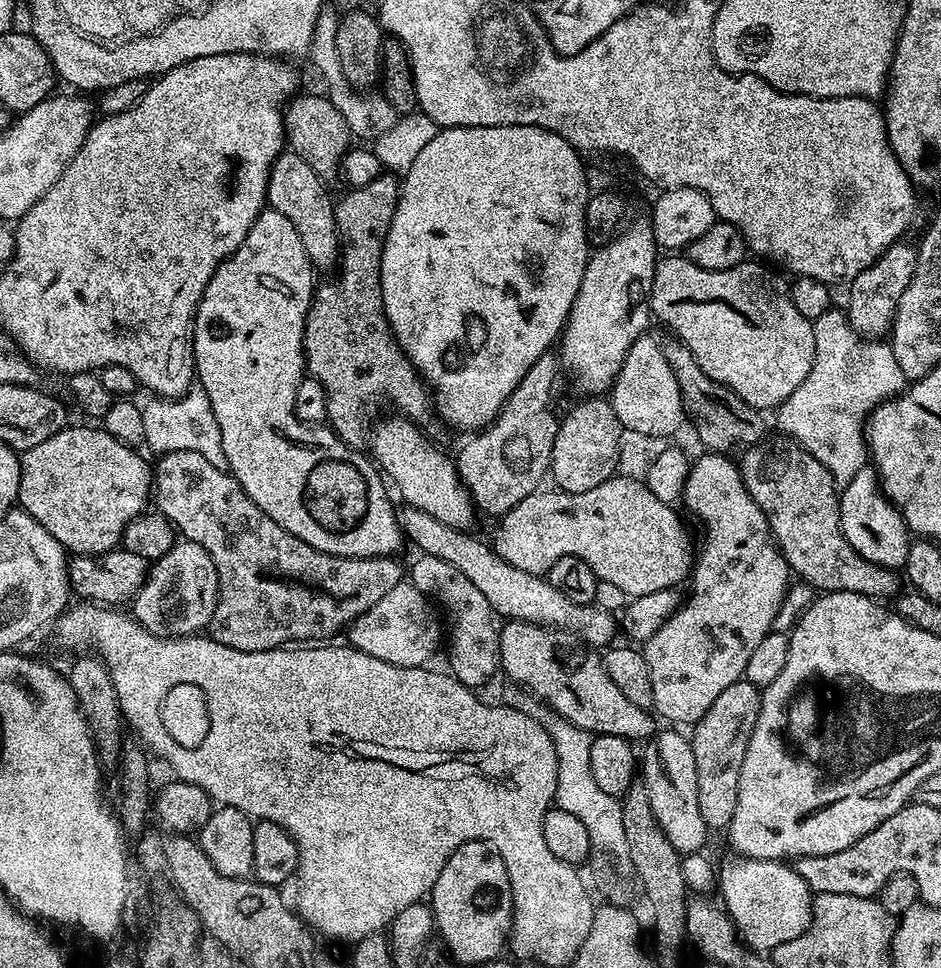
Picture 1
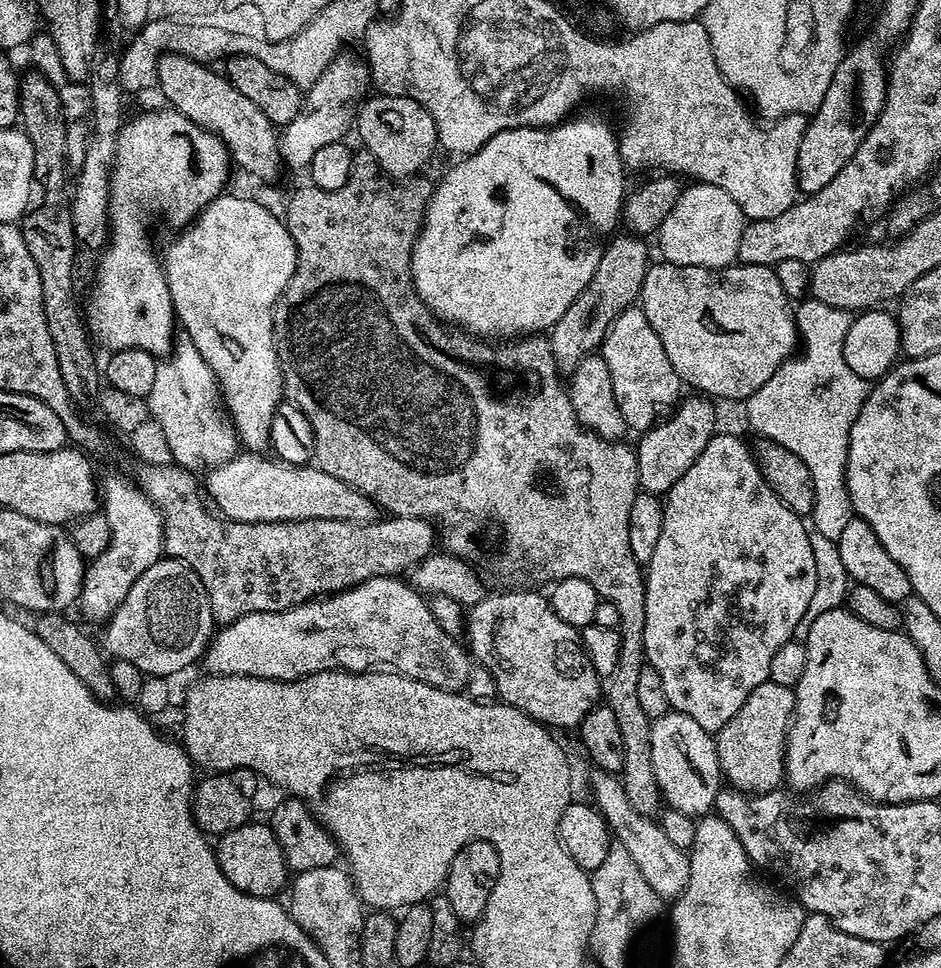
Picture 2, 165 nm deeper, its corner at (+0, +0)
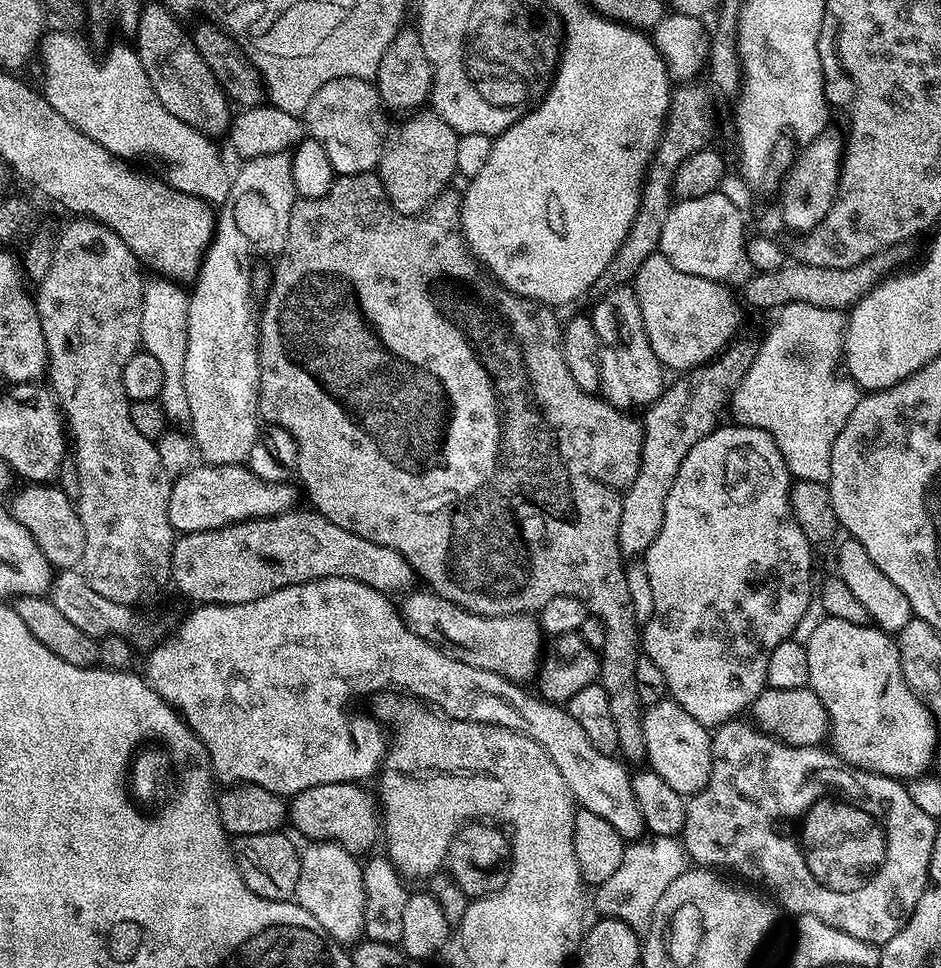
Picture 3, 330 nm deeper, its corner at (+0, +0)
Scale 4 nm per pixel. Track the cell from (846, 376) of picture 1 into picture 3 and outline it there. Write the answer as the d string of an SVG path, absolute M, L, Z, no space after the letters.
M806 302L784 304L775 313L776 321L768 328L764 341L759 341L756 357L746 370L746 378L738 382L730 401L730 412L736 415L735 423L745 428L766 430L774 438L789 473L796 480L809 480L827 484L830 478L832 447L862 392L855 380L836 377L836 367L841 367L844 351L846 316L841 309L823 308Z

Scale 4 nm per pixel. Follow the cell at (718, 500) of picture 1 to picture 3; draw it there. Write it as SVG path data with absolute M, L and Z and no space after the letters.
M731 426L717 427L682 462L678 470L678 478L674 478L674 486L670 486L670 494L666 498L666 514L662 518L662 530L658 538L648 548L642 557L642 563L650 590L654 590L654 614L642 628L642 652L662 670L666 677L668 696L676 701L690 718L694 718L705 728L712 730L724 724L727 720L735 720L741 714L749 711L752 701L764 693L768 679L766 678L766 662L770 662L770 654L774 654L774 646L778 642L789 639L792 632L804 620L808 607L814 604L814 580L812 584L812 552L813 545L808 543L806 534L802 534L802 526L792 513L793 477L788 471L786 462L778 450L772 435L766 430Z

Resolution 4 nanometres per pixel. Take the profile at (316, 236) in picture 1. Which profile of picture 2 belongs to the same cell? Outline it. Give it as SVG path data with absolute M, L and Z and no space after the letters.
M168 52L157 63L158 91L160 90L161 94L168 99L165 101L171 107L181 112L186 118L190 118L190 122L213 132L228 147L228 155L235 167L237 164L242 171L249 172L250 175L257 176L260 180L274 179L279 174L280 168L282 169L281 137L278 135L277 125L272 124L270 118L266 118L266 114L262 114L262 110L258 110L258 106L254 106L254 102L246 98L246 94L234 90L227 76L221 74L217 69L216 73L214 69L216 68L207 63L191 60L190 57L181 56L178 52Z

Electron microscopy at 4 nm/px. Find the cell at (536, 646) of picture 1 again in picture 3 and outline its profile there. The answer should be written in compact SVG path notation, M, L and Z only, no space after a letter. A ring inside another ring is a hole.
M412 590L399 605L406 626L431 644L447 650L456 659L482 670L502 674L508 680L528 682L537 675L542 663L540 621L535 615L483 616L442 598L434 590ZM529 679L529 680L528 680Z

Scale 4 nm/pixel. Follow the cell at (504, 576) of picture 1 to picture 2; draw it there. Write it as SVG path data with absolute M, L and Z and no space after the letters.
M237 454L207 473L206 496L212 499L211 507L225 520L238 522L278 522L279 520L349 520L355 524L371 524L377 519L376 503L346 482L326 474L315 466L301 466L277 462L264 454Z

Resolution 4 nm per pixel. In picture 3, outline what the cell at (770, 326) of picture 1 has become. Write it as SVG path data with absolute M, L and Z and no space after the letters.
M659 254L642 262L634 291L650 346L665 369L687 370L709 364L732 343L739 333L736 331L740 328L741 305L732 301L728 286L719 280L686 274L686 270L678 270L678 266Z

